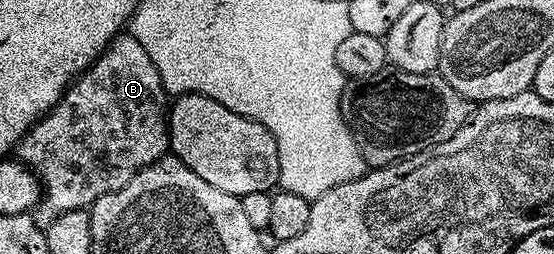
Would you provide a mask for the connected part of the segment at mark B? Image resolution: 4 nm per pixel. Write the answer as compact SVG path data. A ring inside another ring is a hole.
M120 33L102 51L97 62L87 68L70 87L49 114L38 119L21 137L17 148L18 162L39 176L41 198L33 214L40 225L52 223L61 213L90 208L103 195L112 195L141 169L153 165L168 154L171 135L167 131L169 96L161 85L157 65L145 53L141 41L129 33Z

